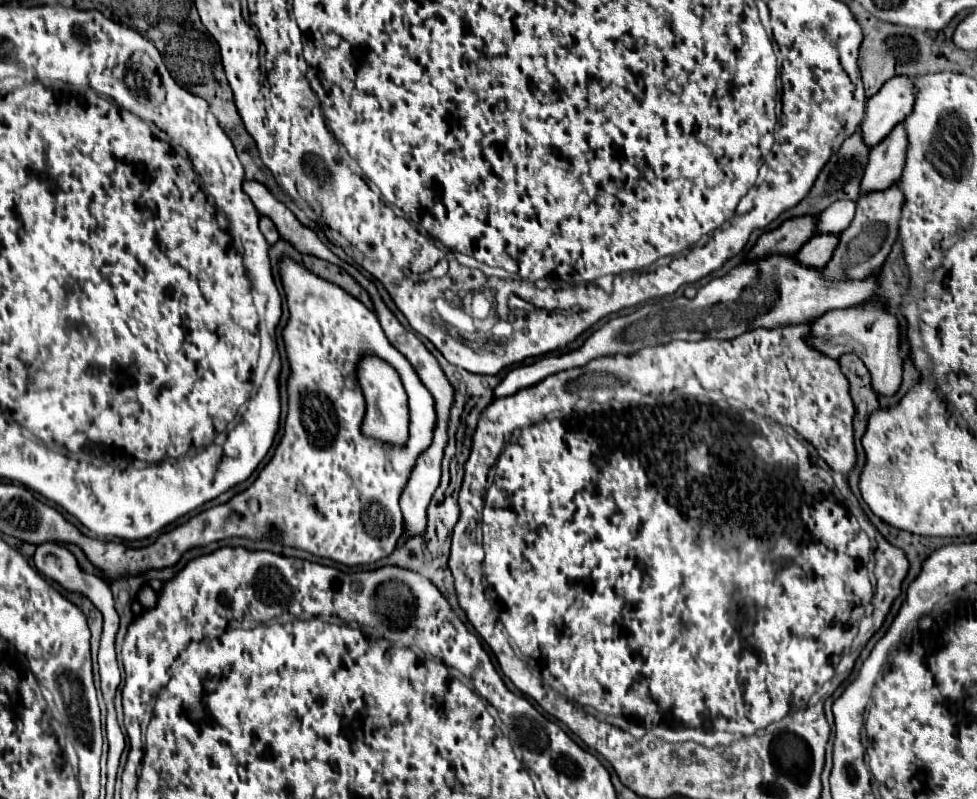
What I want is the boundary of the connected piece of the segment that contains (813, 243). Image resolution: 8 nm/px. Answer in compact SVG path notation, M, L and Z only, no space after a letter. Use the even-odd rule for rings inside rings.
M821 234L821 236L813 236L809 242L805 242L805 246L795 254L797 262L807 266L807 268L823 268L829 258L831 258L831 250L835 250L835 242L837 242L837 234Z

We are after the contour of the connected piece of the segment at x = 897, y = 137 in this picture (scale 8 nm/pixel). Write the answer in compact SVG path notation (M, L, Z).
M901 124L895 126L895 130L879 146L871 150L861 180L861 194L865 196L873 190L879 192L891 188L901 178L905 152L907 152L907 138Z

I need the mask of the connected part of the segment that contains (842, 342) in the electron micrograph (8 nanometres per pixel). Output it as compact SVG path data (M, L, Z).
M881 304L851 306L847 310L829 310L813 322L813 338L809 342L823 354L839 358L851 350L861 356L863 364L871 370L873 386L879 394L891 396L901 384L901 358L899 358L899 328L895 316L891 316Z

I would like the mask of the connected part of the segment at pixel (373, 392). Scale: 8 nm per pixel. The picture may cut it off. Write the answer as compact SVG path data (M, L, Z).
M363 358L363 362L359 364L359 384L361 384L365 400L367 400L363 434L385 440L385 442L393 442L393 444L407 442L407 426L409 426L407 394L399 382L399 376L395 374L395 370L391 370L391 366L387 366L385 362L379 362L379 358Z

